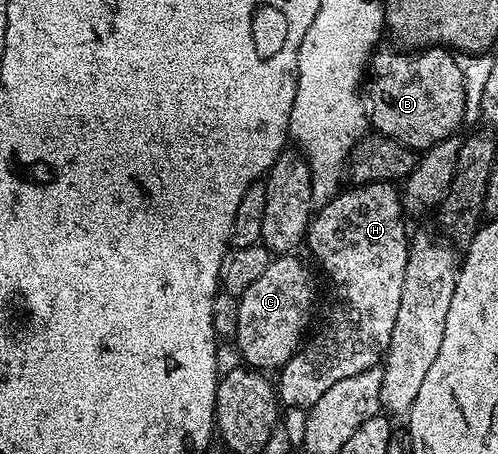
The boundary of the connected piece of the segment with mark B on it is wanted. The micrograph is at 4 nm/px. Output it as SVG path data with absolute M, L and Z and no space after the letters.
M440 45L409 55L396 55L389 47L374 50L367 64L367 119L374 132L393 138L413 152L425 153L450 138L460 125L465 115L465 75L457 64L458 56Z

